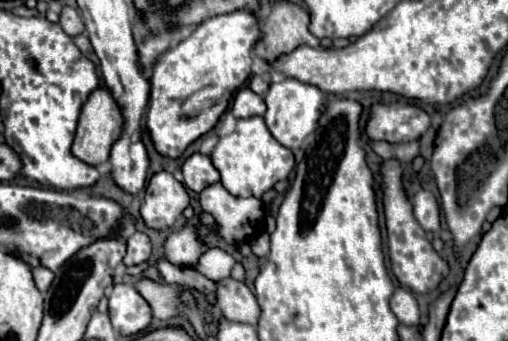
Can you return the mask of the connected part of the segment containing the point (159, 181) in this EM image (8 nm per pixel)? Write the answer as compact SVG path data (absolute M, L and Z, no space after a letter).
M158 172L146 186L146 198L140 206L140 214L148 228L166 230L190 204L190 196L170 172Z

